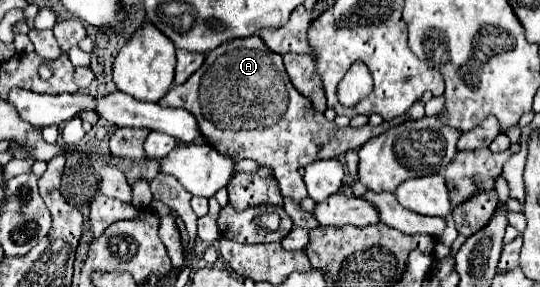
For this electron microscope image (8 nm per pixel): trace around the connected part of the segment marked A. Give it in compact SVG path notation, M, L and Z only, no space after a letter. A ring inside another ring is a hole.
M257 35L233 39L209 51L201 69L197 69L185 85L173 85L159 105L187 109L197 119L203 139L215 145L217 151L229 153L229 157L237 157L237 161L253 159L273 169L281 193L297 203L307 197L305 183L297 171L299 167L317 159L341 157L389 127L409 117L421 119L425 115L423 103L415 101L407 115L385 121L377 129L371 125L339 129L327 121L323 113L315 111L311 101L291 85L281 55L273 53Z

